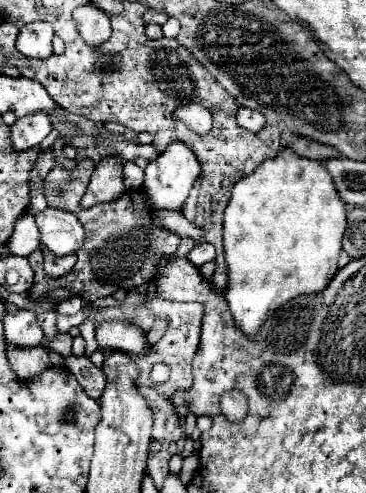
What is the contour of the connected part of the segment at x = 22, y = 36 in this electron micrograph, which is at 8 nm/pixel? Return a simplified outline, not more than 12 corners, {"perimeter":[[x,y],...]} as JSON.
{"perimeter":[[31,22],[17,36],[27,58],[49,58],[55,32],[47,22]]}

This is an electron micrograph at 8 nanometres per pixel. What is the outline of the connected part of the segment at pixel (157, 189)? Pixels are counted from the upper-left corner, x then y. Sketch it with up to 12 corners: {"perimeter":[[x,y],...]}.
{"perimeter":[[173,142],[145,168],[153,212],[181,210],[199,162]]}

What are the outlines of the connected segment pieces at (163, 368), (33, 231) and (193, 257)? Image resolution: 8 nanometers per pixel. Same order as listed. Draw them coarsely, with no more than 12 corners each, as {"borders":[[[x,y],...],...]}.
{"borders":[[[164,363],[156,364],[151,370],[151,382],[163,384],[171,376]],[[31,214],[15,222],[7,246],[13,256],[39,248],[39,230]],[[207,242],[195,244],[187,254],[193,266],[213,260],[215,248]]]}

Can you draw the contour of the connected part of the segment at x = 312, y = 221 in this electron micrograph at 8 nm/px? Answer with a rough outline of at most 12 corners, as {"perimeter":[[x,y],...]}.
{"perimeter":[[281,150],[223,220],[235,328],[255,338],[337,272],[345,204]]}

